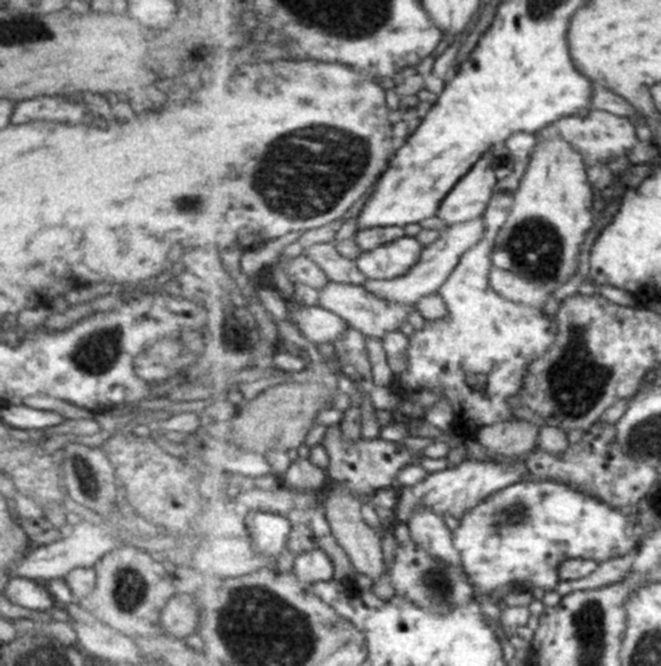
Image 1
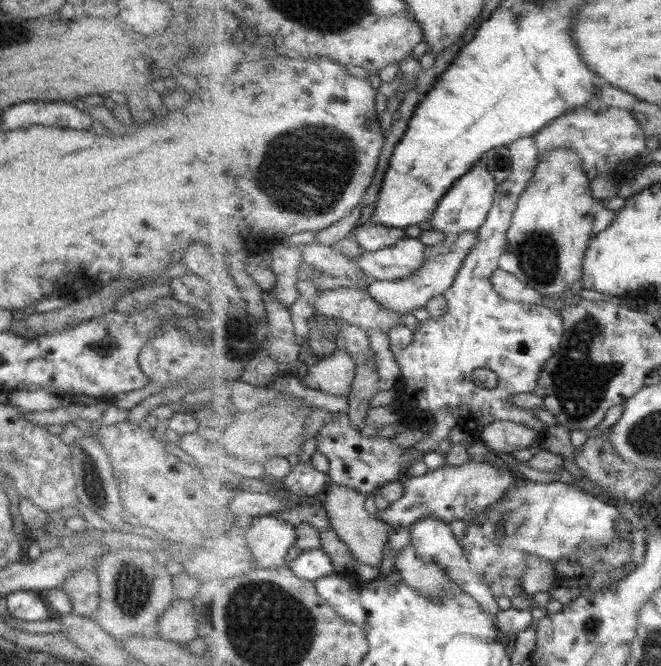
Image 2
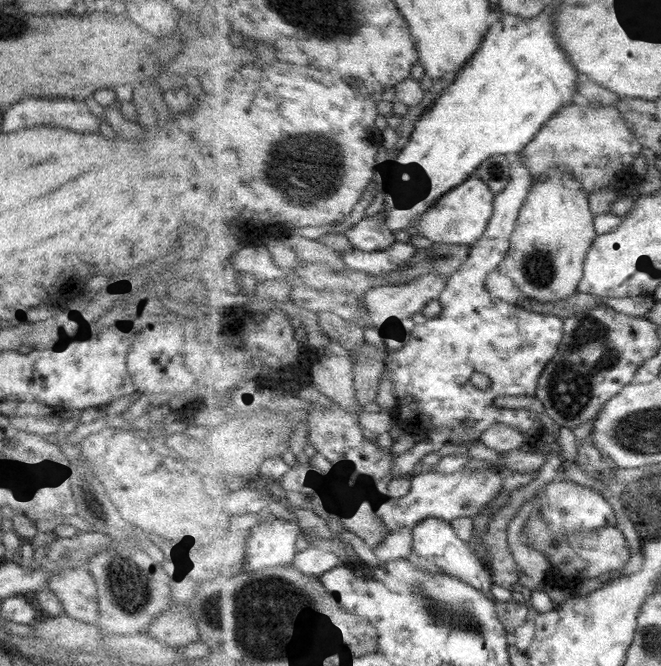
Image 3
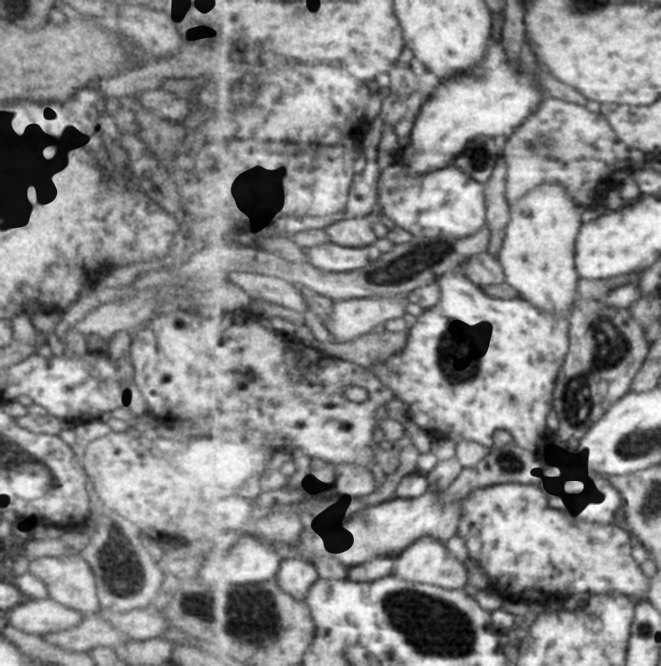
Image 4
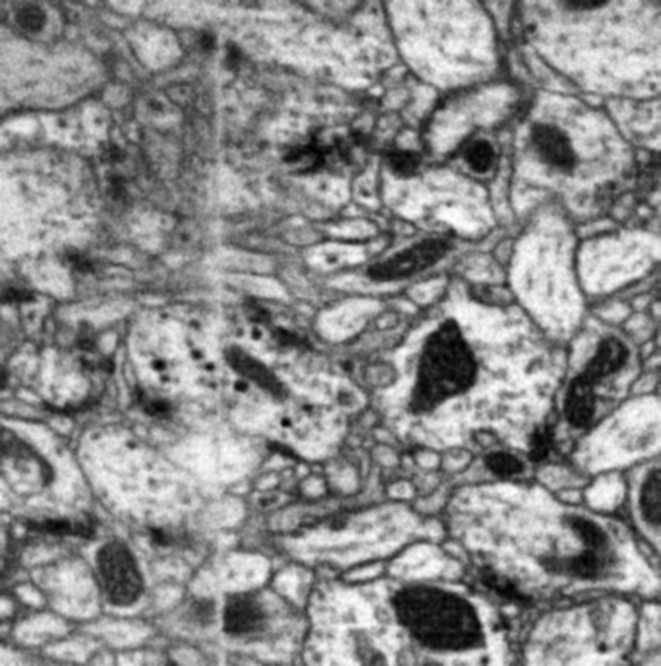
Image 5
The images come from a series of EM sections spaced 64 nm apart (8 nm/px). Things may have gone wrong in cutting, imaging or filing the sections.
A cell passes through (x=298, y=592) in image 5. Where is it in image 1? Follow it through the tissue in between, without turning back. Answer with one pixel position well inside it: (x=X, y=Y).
(x=314, y=566)

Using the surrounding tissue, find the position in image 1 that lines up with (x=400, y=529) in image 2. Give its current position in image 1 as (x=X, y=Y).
(x=398, y=534)

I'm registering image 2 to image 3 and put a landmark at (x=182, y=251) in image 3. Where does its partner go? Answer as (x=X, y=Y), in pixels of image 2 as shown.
(x=184, y=255)

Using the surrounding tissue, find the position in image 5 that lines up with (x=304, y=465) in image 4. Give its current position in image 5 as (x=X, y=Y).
(x=300, y=464)

